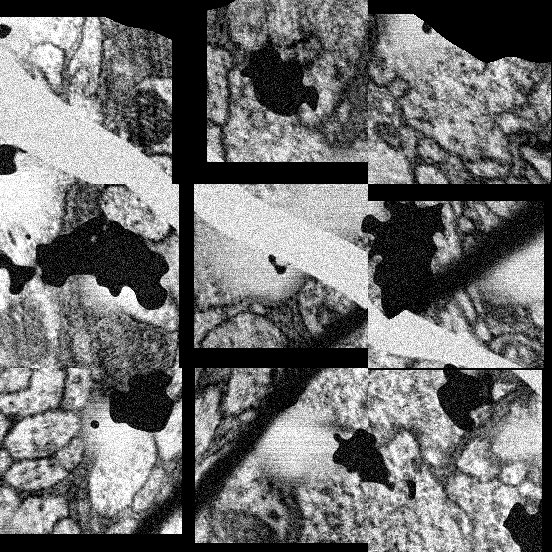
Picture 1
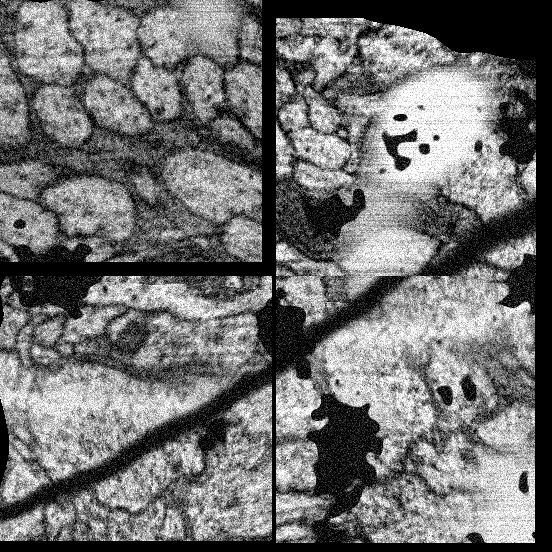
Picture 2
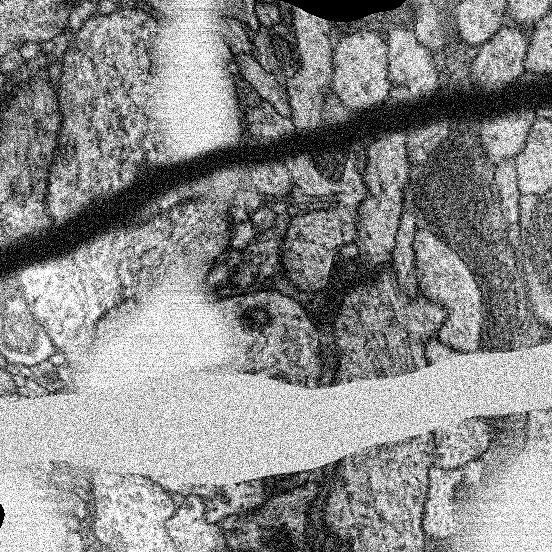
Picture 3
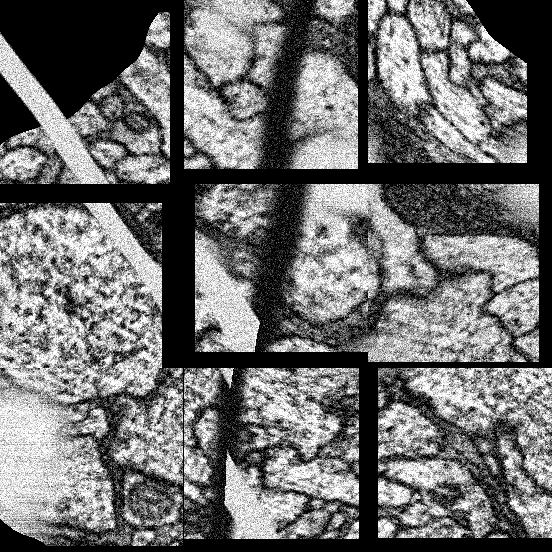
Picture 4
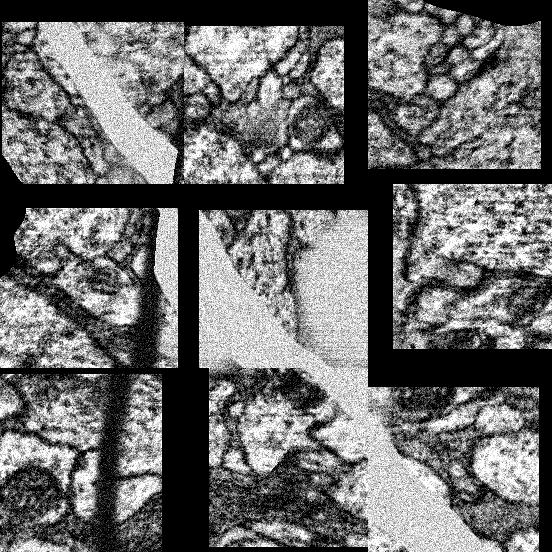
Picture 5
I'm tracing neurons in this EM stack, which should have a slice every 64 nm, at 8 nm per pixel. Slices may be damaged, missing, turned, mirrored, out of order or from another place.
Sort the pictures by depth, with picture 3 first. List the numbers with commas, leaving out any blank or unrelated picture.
3, 4, 2, 1, 5

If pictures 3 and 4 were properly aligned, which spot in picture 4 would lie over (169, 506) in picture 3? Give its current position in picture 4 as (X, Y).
(253, 473)

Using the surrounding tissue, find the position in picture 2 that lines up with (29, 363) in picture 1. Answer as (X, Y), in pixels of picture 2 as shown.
(359, 140)

